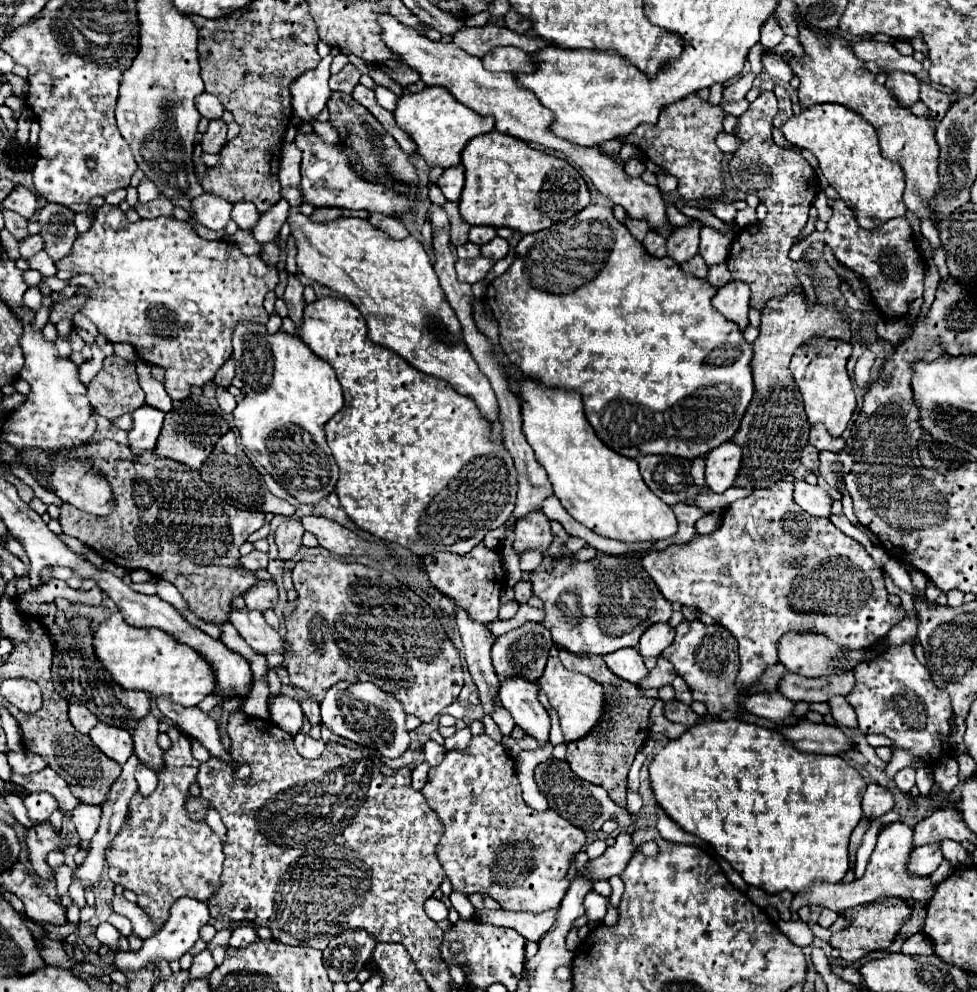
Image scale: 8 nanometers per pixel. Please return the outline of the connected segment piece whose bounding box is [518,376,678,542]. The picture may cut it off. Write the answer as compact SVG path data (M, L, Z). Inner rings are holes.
M522 376L518 400L522 432L532 446L536 460L544 466L554 496L576 522L604 538L620 542L664 540L676 534L678 521L672 508L650 492L636 462L606 448L590 428L580 392L550 388Z

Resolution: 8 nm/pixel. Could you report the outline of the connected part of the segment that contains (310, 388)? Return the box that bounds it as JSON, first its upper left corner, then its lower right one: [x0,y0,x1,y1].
[232,324,344,504]

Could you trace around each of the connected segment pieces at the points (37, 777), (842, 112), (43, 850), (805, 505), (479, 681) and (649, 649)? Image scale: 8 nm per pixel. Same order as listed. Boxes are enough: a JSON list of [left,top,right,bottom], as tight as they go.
[[10,768,78,810],[782,104,904,228],[26,824,64,878],[794,480,830,516],[456,606,498,714],[638,624,674,658]]

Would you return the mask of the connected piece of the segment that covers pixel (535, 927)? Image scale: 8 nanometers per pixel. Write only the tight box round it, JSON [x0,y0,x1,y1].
[476,910,556,942]

